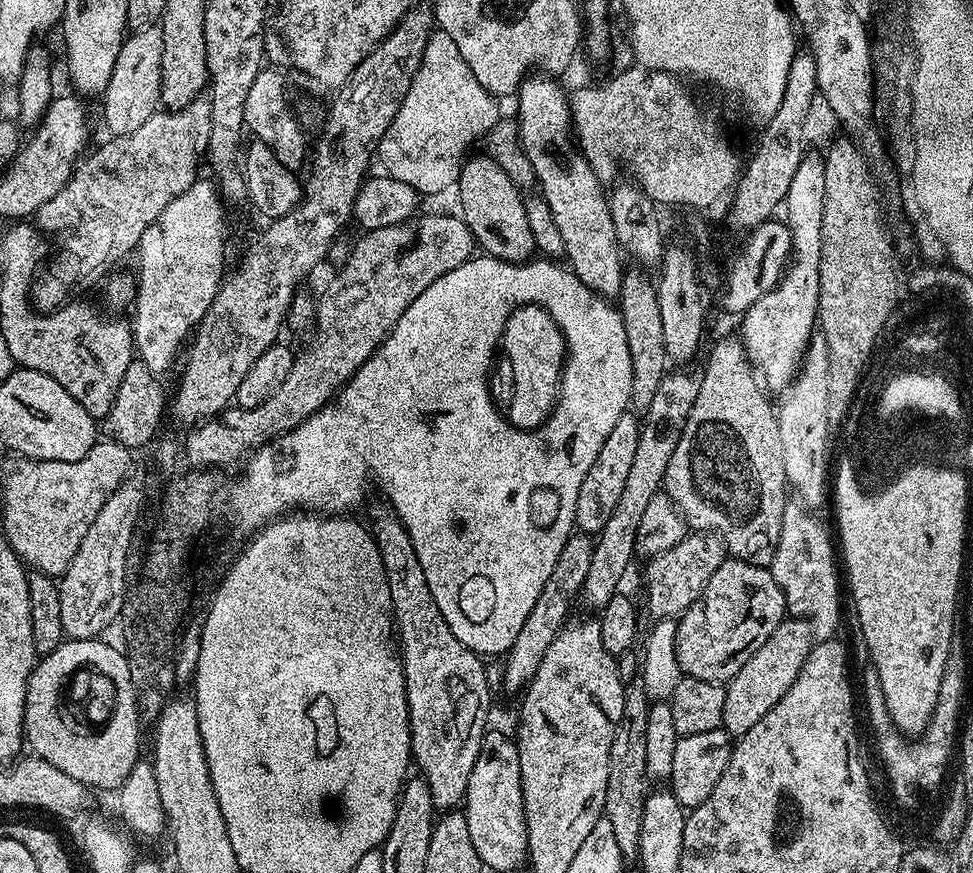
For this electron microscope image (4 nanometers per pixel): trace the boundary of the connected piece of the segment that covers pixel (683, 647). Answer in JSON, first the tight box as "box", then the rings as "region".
{"box":[675,559,785,684],"region":[[[724,559],[710,574],[699,598],[675,621],[681,673],[715,684],[732,680],[785,618],[784,595],[765,565]]]}

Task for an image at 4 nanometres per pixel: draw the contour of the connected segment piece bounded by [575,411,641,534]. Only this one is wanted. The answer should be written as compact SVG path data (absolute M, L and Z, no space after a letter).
M631 411L624 412L614 430L610 430L606 442L602 442L602 450L598 450L598 458L594 458L594 466L590 466L590 474L582 481L582 490L578 490L578 506L576 507L575 527L584 534L599 534L610 522L610 514L614 514L614 506L618 506L618 497L626 486L626 477L630 466L634 463L634 450L638 450L641 421L632 417Z

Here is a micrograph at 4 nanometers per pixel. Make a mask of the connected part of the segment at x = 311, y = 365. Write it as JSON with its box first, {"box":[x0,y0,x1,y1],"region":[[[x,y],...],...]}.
{"box":[186,215,478,470],"region":[[[423,215],[415,222],[395,224],[394,226],[382,226],[381,228],[369,228],[363,233],[364,237],[353,246],[352,253],[349,254],[348,261],[344,264],[344,269],[329,282],[328,289],[321,294],[320,300],[318,296],[318,299],[315,301],[316,319],[314,321],[314,329],[316,328],[316,337],[309,342],[308,349],[306,349],[301,356],[299,353],[299,355],[293,359],[290,378],[286,378],[286,382],[282,382],[282,386],[278,386],[278,390],[274,390],[274,394],[270,394],[270,398],[266,402],[262,402],[262,406],[258,406],[257,408],[229,406],[225,408],[223,412],[219,412],[217,416],[195,425],[195,427],[189,431],[192,433],[188,436],[188,448],[186,444],[186,458],[188,454],[188,460],[192,463],[189,465],[195,466],[200,470],[207,469],[209,466],[220,466],[216,464],[238,463],[237,465],[239,465],[245,457],[262,447],[263,444],[269,443],[275,436],[280,436],[284,432],[289,432],[297,428],[303,420],[310,418],[319,408],[323,408],[325,404],[329,403],[332,397],[347,384],[348,379],[356,375],[356,371],[376,352],[376,347],[386,339],[388,331],[398,322],[398,318],[402,318],[402,314],[406,314],[406,306],[410,306],[410,302],[414,302],[414,298],[418,298],[418,294],[422,294],[422,290],[426,290],[426,286],[430,286],[430,282],[438,282],[438,278],[442,278],[442,274],[446,274],[450,270],[458,270],[458,266],[462,266],[462,262],[472,259],[474,253],[477,251],[478,245],[476,240],[472,237],[472,231],[470,231],[466,226],[466,222],[459,215],[422,216]]]}

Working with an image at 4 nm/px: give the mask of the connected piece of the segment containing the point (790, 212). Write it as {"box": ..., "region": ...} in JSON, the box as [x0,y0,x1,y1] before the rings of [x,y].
{"box":[738,151,825,394],"region":[[[805,151],[800,159],[797,173],[790,181],[790,188],[782,203],[782,216],[792,235],[792,255],[790,263],[780,277],[779,284],[771,288],[758,302],[754,302],[742,313],[738,339],[744,345],[748,363],[760,364],[763,379],[768,379],[767,387],[777,394],[783,393],[795,379],[797,371],[808,351],[809,340],[813,336],[818,321],[819,262],[823,220],[823,194],[825,193],[825,164],[818,151]]]}

